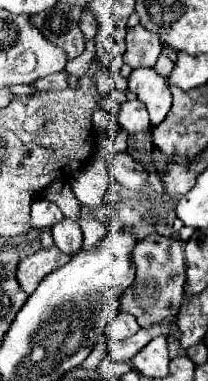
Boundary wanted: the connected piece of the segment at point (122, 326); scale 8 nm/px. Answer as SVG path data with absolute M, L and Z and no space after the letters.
M119 312L107 326L107 338L111 340L123 340L129 338L131 334L135 334L139 330L139 324L135 322L133 316L129 316L127 312Z

